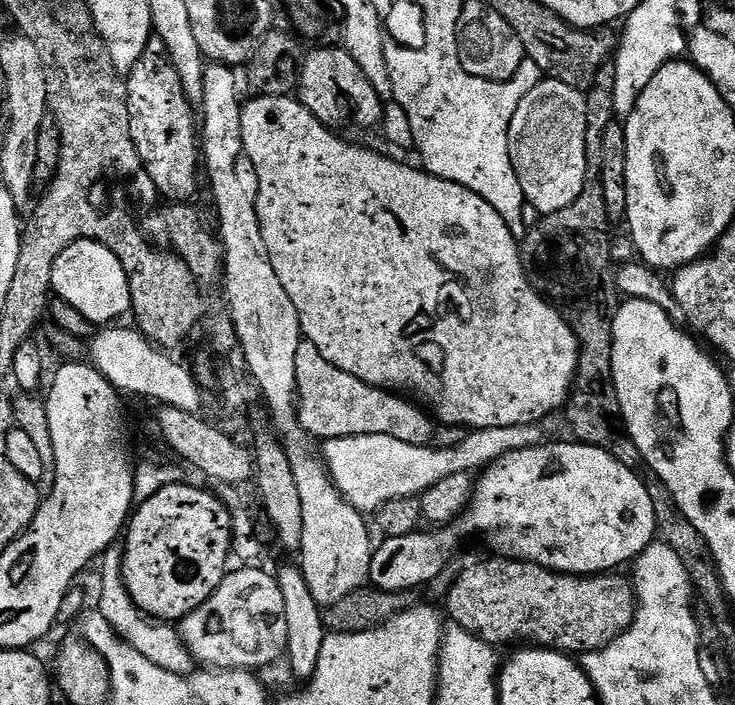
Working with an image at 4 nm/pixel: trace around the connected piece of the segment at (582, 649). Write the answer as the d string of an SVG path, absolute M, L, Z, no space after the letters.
M492 558L496 560L484 560L481 564L472 564L456 581L452 584L452 589L448 592L448 612L452 615L451 623L457 628L464 628L470 634L474 634L480 640L493 646L500 644L512 644L515 640L524 640L528 646L551 646L555 651L565 654L583 654L593 652L599 648L604 648L610 642L614 642L623 634L636 619L636 609L638 601L636 590L631 579L623 580L620 574L601 574L599 576L568 576L565 572L552 572L549 568L543 568L537 564L527 564L524 560L513 560L511 558Z

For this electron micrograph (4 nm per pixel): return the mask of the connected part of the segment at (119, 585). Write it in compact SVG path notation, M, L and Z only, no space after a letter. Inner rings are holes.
M116 546L108 548L102 554L102 582L100 584L100 602L97 609L109 622L112 629L128 644L134 646L144 657L149 658L155 665L163 669L178 673L180 676L189 676L197 671L198 664L192 652L184 644L179 631L170 624L159 624L150 621L129 596L128 587L124 582L123 551Z

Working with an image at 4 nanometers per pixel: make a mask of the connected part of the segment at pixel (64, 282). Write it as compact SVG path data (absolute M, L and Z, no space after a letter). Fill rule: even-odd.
M76 240L58 254L52 267L52 292L97 326L111 325L119 321L116 320L119 316L127 317L132 306L128 275L122 262L106 246L93 240Z

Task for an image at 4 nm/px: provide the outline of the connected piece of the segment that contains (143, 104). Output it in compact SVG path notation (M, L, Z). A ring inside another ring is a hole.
M148 50L145 52L144 56L138 61L132 72L126 76L126 83L128 86L128 109L130 110L130 134L134 138L134 146L138 150L138 154L142 158L144 163L144 168L148 172L148 177L154 182L157 193L161 197L165 196L165 201L168 202L188 202L193 198L192 195L196 192L196 179L201 178L202 172L202 144L198 139L198 116L194 113L194 105L188 101L186 96L186 90L182 88L182 78L178 76L178 70L172 65L172 59L168 57L163 51Z

